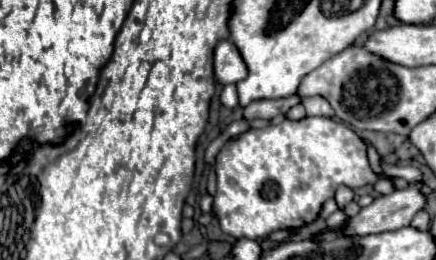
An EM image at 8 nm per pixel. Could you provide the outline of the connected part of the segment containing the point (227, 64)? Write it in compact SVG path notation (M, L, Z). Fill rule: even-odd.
M221 40L215 48L215 76L221 84L237 84L247 76L247 66L231 40Z

